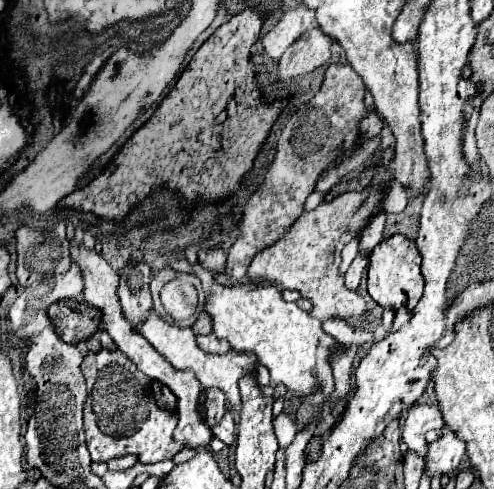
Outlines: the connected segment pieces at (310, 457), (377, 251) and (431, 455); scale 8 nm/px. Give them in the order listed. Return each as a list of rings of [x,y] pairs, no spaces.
[[[312,437],[310,439],[310,443],[306,445],[306,451],[304,451],[304,457],[306,457],[306,461],[316,461],[318,457],[320,457],[320,453],[322,453],[322,437]]]
[[[396,233],[392,237],[382,239],[370,253],[368,253],[368,293],[370,297],[382,307],[400,309],[400,305],[416,305],[422,297],[424,277],[420,273],[420,253],[408,237]]]
[[[442,427],[442,437],[428,445],[428,473],[450,473],[464,457],[464,441],[448,427]]]

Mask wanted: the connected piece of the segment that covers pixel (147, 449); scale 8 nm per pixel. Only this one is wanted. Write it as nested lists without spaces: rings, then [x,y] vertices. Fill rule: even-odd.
[[[100,349],[98,353],[88,351],[82,361],[82,373],[88,385],[88,397],[84,401],[84,431],[86,431],[86,445],[90,451],[92,461],[110,461],[124,455],[136,455],[138,463],[158,463],[172,459],[178,451],[184,449],[182,443],[176,443],[172,433],[178,423],[178,413],[168,411],[156,405],[150,379],[138,371],[138,367],[118,349]]]

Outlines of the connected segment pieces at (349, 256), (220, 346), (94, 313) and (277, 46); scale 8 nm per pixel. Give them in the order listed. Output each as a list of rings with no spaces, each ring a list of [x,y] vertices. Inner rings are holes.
[[[362,232],[359,233],[355,238],[353,238],[343,249],[341,256],[342,262],[340,265],[340,274],[342,276],[345,275],[346,271],[348,270],[350,264],[356,257],[358,253],[358,245],[361,238]]]
[[[214,333],[204,335],[204,337],[198,337],[198,345],[200,345],[200,349],[204,349],[206,353],[228,353],[228,351],[230,351],[228,341],[218,339]]]
[[[64,299],[48,307],[48,317],[54,323],[56,333],[66,343],[76,343],[80,339],[86,341],[94,333],[98,333],[102,313],[92,305],[78,303],[74,299]]]
[[[298,5],[296,9],[288,9],[282,15],[282,19],[264,35],[262,47],[274,61],[280,61],[282,53],[314,25],[316,25],[314,13],[304,5]]]

